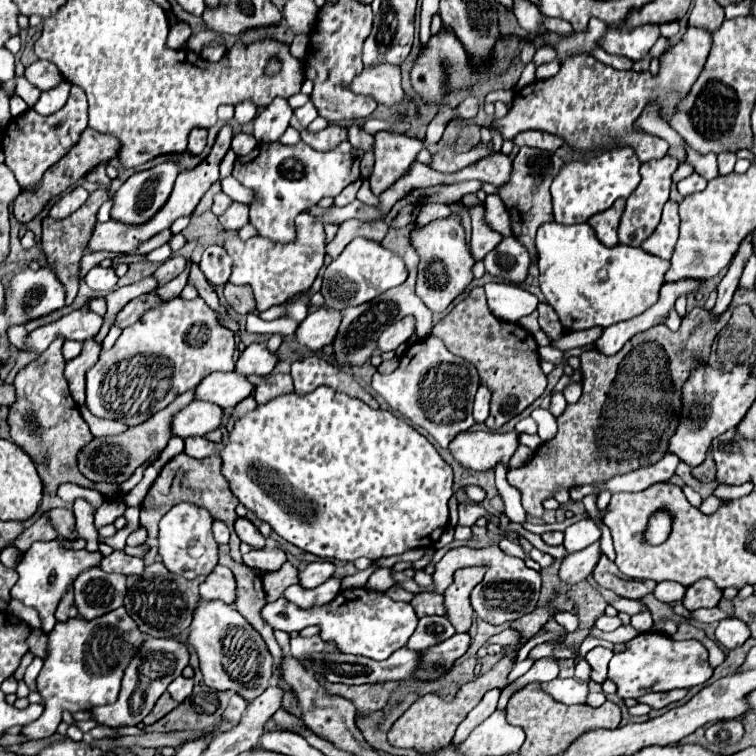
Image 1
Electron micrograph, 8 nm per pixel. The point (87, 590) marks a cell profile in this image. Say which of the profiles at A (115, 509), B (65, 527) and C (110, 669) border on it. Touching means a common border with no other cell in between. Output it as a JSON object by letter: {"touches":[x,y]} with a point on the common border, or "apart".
{"A":"apart","B":"apart","C":{"touches":[101,615]}}

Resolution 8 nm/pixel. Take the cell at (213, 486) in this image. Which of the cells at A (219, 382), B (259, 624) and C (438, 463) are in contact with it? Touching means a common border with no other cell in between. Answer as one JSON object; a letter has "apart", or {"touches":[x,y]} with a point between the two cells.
{"A":"apart","B":{"touches":[230,555]},"C":{"touches":[225,479]}}

